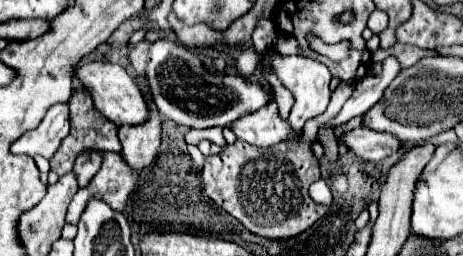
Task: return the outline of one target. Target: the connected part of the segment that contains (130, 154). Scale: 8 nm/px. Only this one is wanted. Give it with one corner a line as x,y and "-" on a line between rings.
141,75
141,77
135,77
135,81
149,107
149,119
139,125
121,125
119,137
123,145
123,151
121,151
123,157
131,161
133,169
145,169
155,159
161,143
161,115
157,105
153,103
147,79

